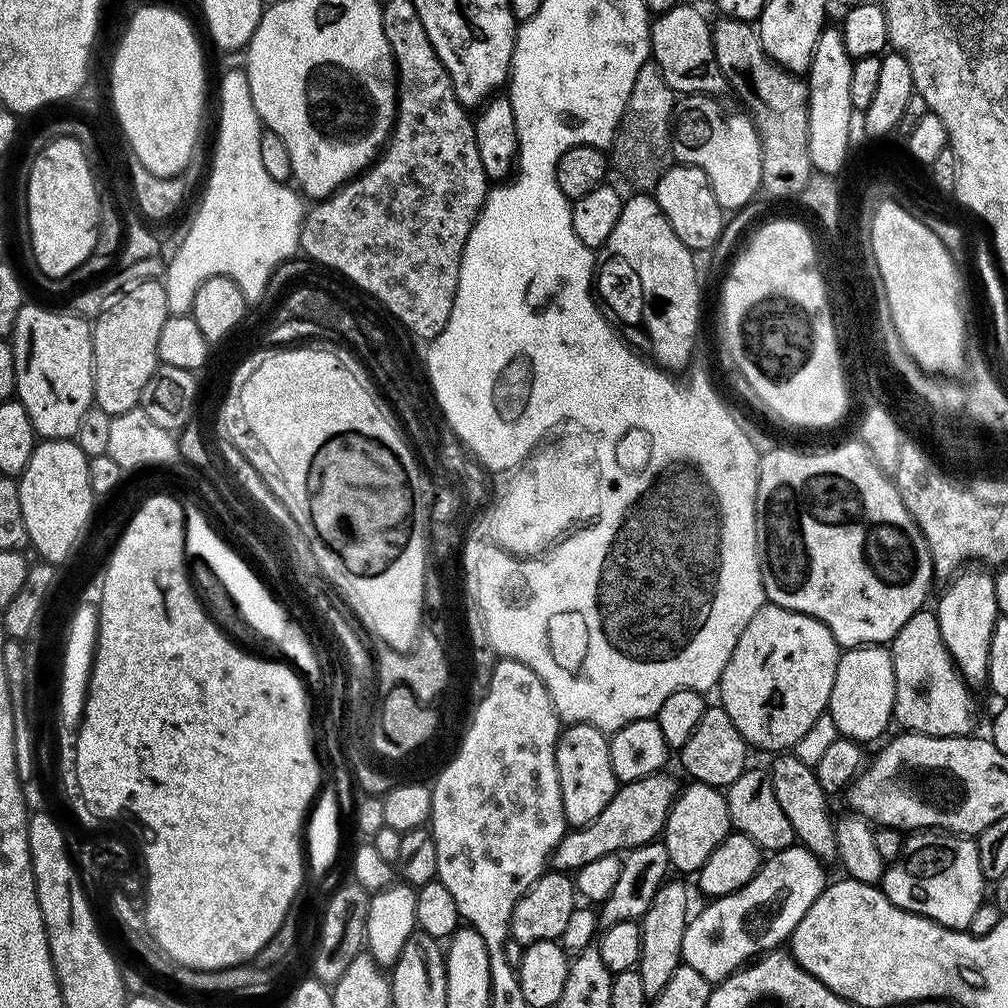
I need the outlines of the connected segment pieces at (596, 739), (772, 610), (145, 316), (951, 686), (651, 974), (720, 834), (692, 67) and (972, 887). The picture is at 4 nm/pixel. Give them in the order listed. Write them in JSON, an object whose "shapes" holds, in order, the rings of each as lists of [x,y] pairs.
{"shapes":[[[[568,724],[556,739],[558,778],[562,786],[562,804],[569,825],[583,826],[594,822],[610,798],[614,798],[618,781],[610,766],[609,737],[589,724]]],[[[765,606],[752,619],[750,626],[746,626],[734,646],[732,657],[726,662],[718,681],[719,703],[753,749],[765,748],[771,754],[795,749],[802,734],[806,734],[806,730],[810,730],[810,726],[814,726],[814,722],[828,712],[828,699],[834,686],[840,654],[841,649],[831,630],[820,620],[788,608]]],[[[159,279],[136,280],[133,288],[119,293],[105,312],[95,317],[92,324],[92,394],[95,407],[106,410],[111,416],[121,416],[137,407],[144,393],[146,382],[150,380],[158,367],[158,334],[166,326],[169,318],[168,291]]],[[[921,610],[898,630],[896,637],[890,641],[894,678],[896,679],[896,711],[895,723],[909,732],[920,732],[924,736],[967,736],[976,724],[976,712],[972,709],[972,696],[969,685],[960,675],[952,655],[944,644],[940,627],[936,621],[936,613],[932,610]]],[[[669,878],[654,894],[654,902],[650,902],[650,910],[639,921],[642,934],[642,950],[638,971],[642,974],[642,982],[646,994],[650,998],[662,994],[666,990],[666,982],[670,982],[674,970],[678,970],[684,959],[682,954],[682,938],[686,934],[686,926],[690,919],[688,912],[688,888],[680,880]]],[[[688,782],[679,789],[674,806],[664,823],[662,843],[666,846],[669,865],[680,872],[699,873],[700,868],[714,854],[714,850],[728,836],[732,819],[728,813],[728,801],[719,788]]],[[[678,2],[670,10],[659,13],[650,24],[650,56],[662,70],[666,82],[678,94],[720,94],[725,91],[726,81],[718,66],[718,58],[714,58],[714,42],[712,41],[712,24],[696,8],[684,2]]],[[[939,830],[911,833],[901,846],[897,860],[885,867],[882,887],[890,902],[894,902],[902,910],[925,916],[947,928],[961,930],[967,929],[970,918],[974,918],[978,906],[986,900],[984,896],[986,881],[982,874],[982,866],[978,866],[978,846],[975,839]]]]}

